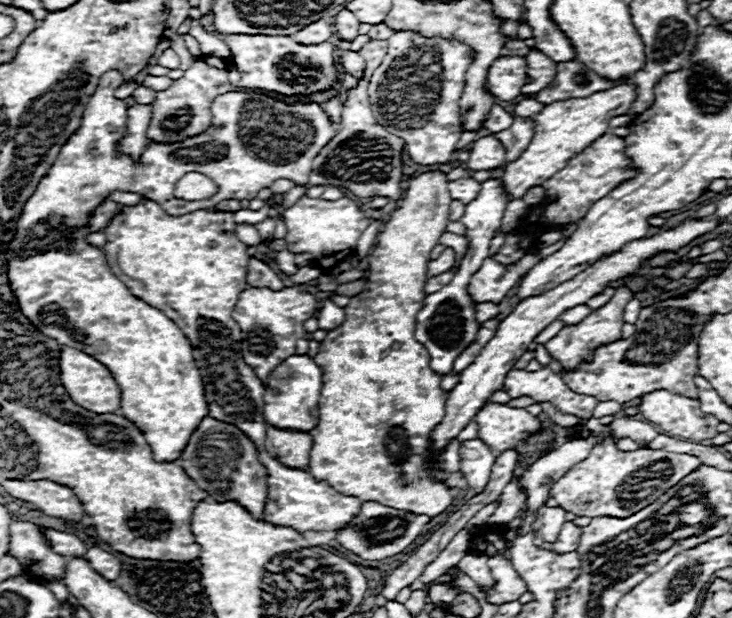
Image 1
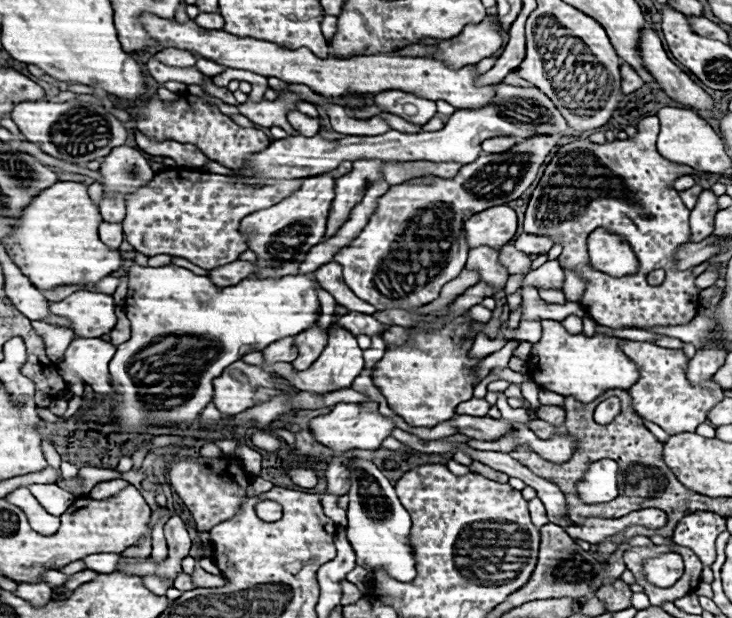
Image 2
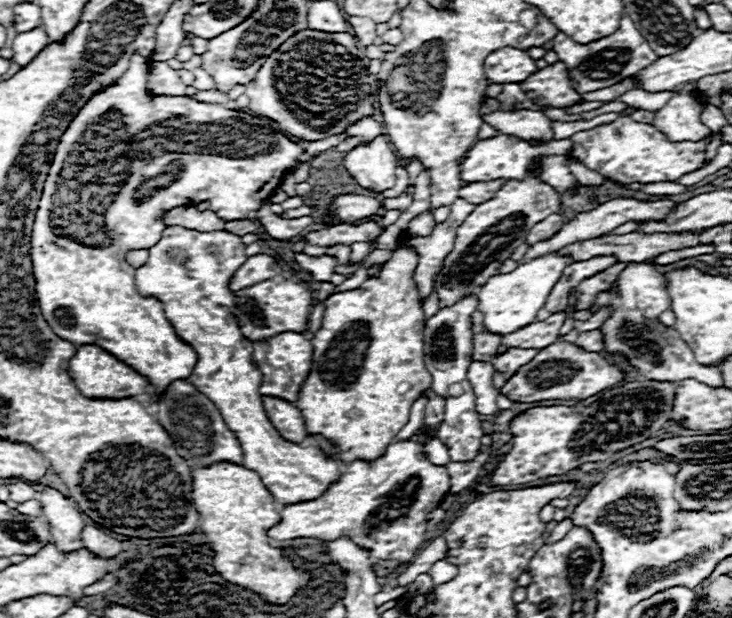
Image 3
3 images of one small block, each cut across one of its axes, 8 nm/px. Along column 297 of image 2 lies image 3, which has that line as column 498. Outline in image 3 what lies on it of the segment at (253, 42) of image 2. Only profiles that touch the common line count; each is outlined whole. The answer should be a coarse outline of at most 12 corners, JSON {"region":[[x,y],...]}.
{"region":[[512,46],[484,62],[492,84],[524,82],[536,62]]}

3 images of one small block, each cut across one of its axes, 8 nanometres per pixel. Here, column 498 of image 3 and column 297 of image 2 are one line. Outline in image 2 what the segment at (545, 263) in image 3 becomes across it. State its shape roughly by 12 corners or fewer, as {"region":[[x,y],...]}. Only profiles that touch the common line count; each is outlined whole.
{"region":[[128,270],[114,420],[188,422],[320,314],[308,274]]}

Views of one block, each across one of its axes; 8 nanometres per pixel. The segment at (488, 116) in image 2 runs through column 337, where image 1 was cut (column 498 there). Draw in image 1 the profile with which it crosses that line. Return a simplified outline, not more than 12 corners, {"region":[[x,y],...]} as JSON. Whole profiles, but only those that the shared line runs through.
{"region":[[494,136],[472,144],[466,168],[496,170],[506,162],[506,150]]}

